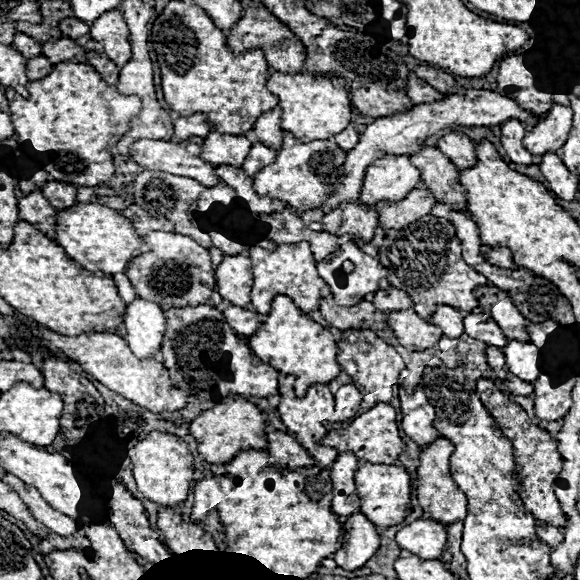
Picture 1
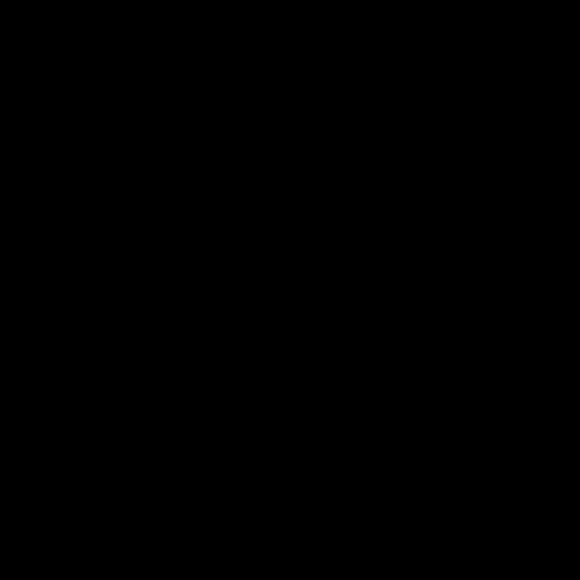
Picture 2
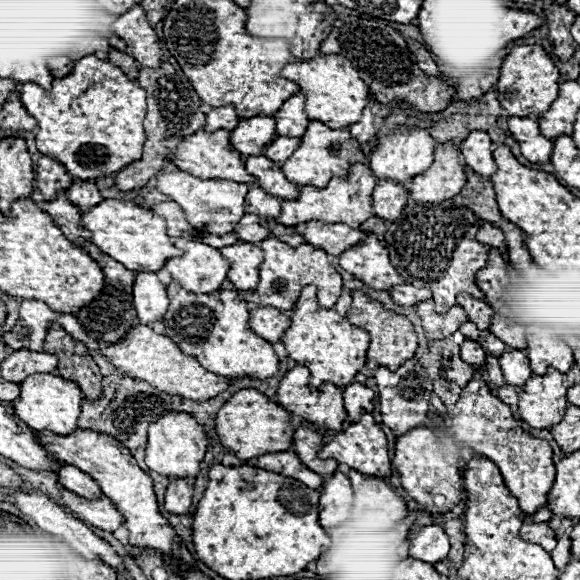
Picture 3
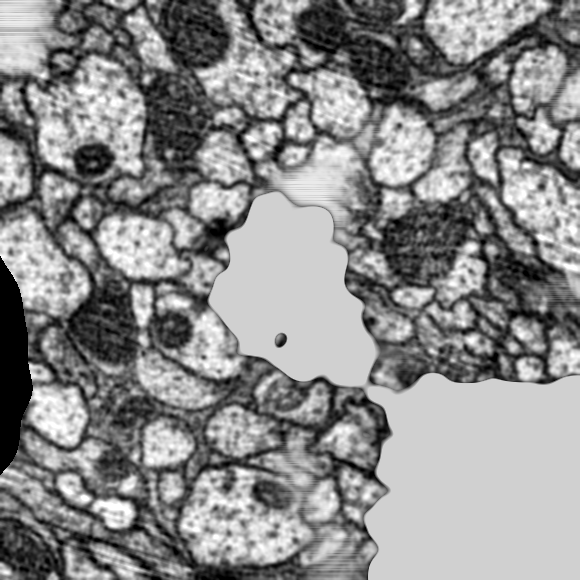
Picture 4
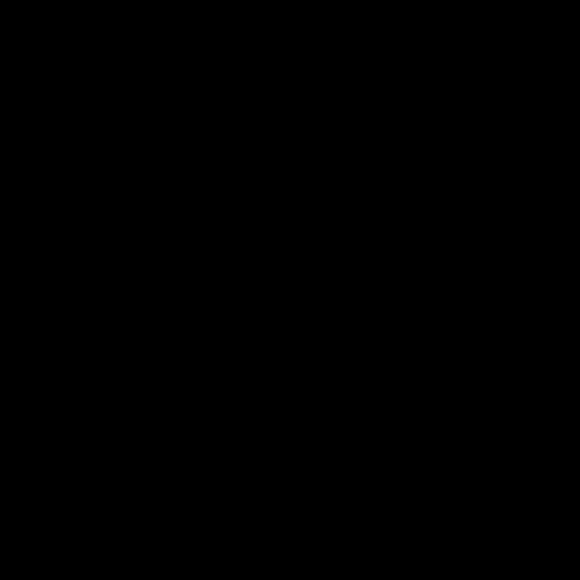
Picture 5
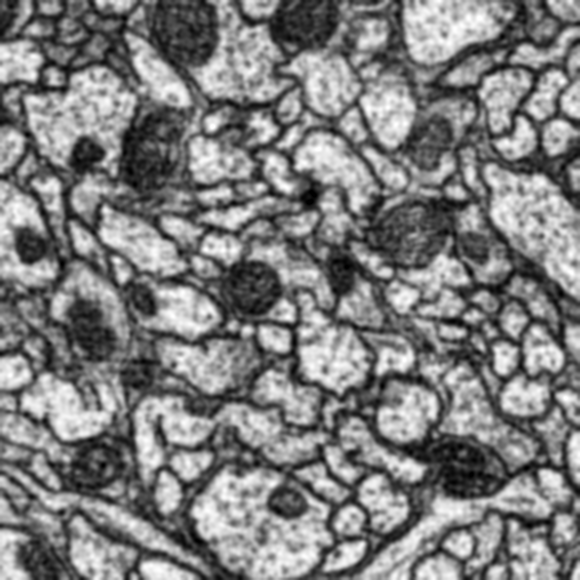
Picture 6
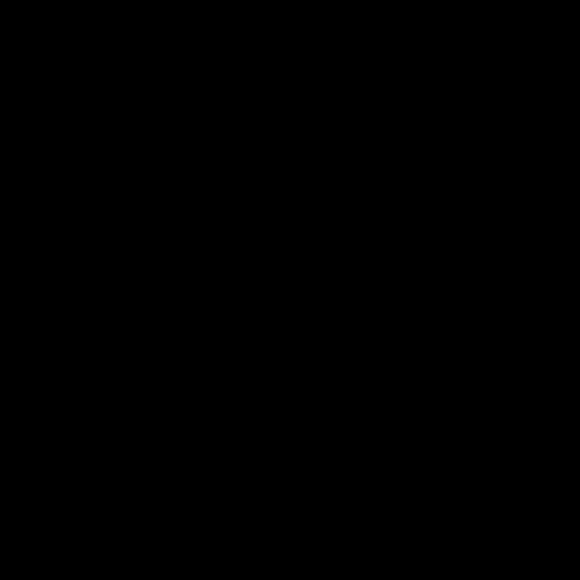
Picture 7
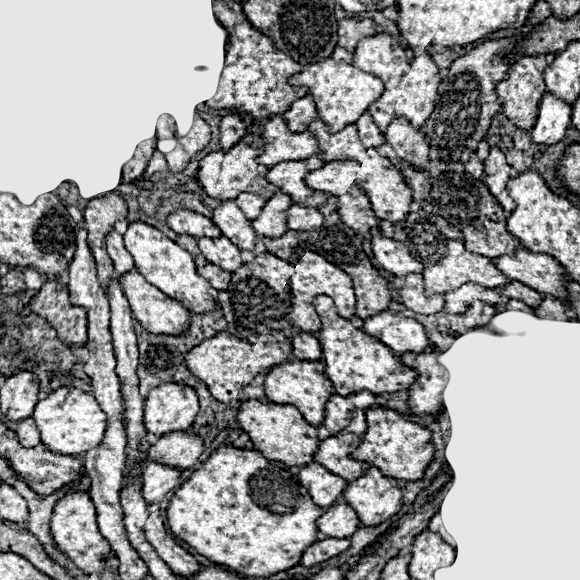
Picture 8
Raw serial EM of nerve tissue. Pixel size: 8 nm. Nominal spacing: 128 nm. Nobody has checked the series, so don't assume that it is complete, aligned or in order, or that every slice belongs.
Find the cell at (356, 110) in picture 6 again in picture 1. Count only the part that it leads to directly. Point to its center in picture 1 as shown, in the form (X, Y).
(350, 138)

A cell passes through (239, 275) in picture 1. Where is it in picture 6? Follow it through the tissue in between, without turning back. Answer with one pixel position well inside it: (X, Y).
(226, 248)

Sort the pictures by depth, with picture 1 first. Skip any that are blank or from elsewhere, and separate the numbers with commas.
1, 3, 4, 6, 8

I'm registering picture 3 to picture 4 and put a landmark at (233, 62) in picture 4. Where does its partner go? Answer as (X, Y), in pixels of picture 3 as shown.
(231, 60)

